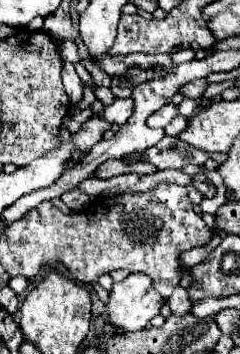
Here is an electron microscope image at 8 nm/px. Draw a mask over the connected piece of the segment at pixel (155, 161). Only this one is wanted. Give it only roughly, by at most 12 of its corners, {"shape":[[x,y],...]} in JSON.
{"shape":[[163,137],[125,165],[149,163],[157,171],[205,165],[211,155]]}

